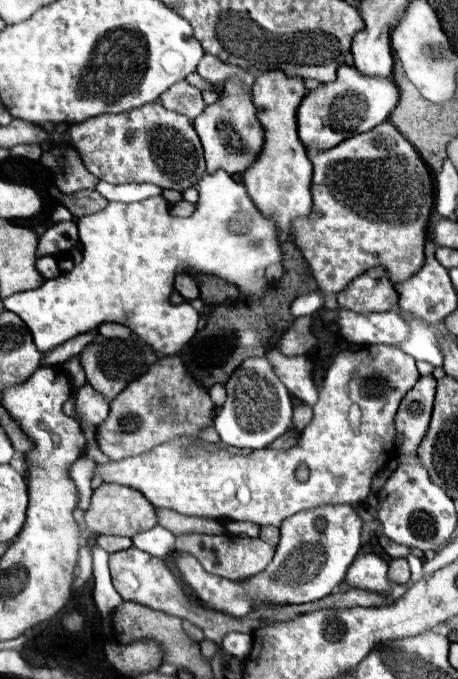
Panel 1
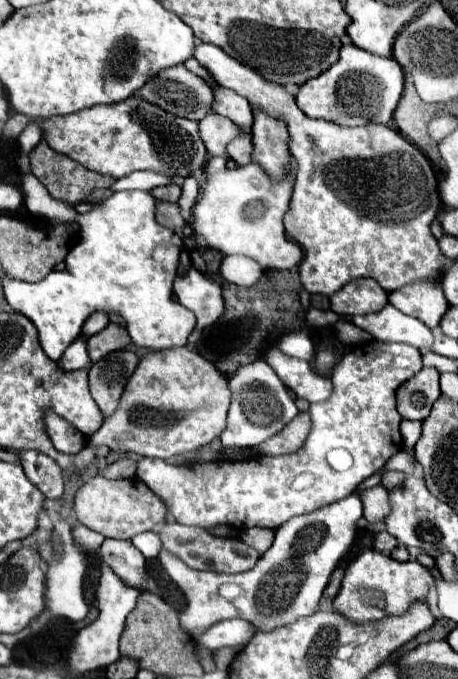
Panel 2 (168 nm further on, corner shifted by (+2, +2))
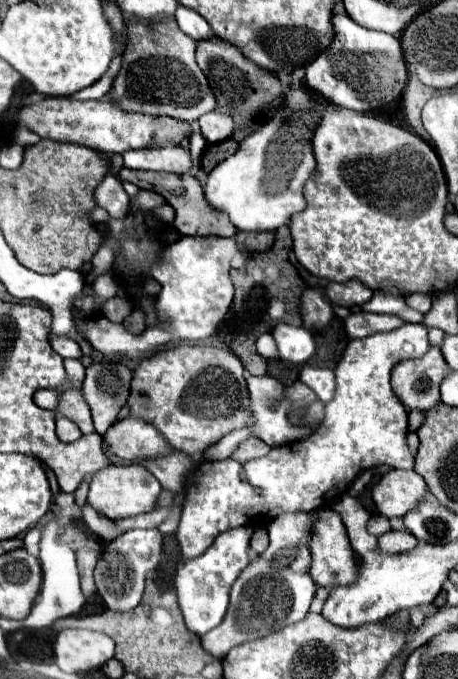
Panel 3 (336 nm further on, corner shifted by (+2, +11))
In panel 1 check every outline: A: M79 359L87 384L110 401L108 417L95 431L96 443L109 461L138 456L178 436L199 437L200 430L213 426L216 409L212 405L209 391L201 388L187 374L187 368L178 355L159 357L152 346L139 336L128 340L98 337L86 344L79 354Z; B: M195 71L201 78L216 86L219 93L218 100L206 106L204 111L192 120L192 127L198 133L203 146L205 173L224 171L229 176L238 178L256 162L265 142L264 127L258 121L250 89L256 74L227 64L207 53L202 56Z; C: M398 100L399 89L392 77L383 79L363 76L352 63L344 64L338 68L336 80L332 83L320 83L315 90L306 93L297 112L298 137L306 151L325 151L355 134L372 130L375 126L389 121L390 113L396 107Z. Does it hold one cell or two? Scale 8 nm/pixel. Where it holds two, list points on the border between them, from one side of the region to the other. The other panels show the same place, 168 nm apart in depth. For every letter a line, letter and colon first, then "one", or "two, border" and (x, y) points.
A: two, border (159, 357), (146, 371), (136, 377), (110, 401)
B: two, border (217, 87), (229, 76), (235, 74), (249, 88)
C: one

